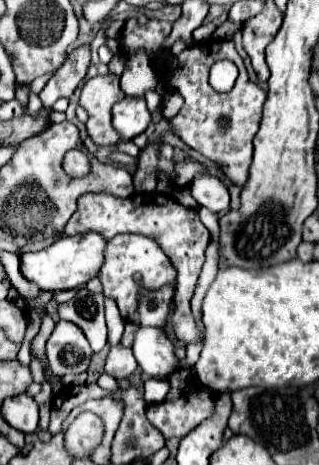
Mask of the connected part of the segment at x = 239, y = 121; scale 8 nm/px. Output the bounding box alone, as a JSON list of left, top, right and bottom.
[122,20,266,188]

